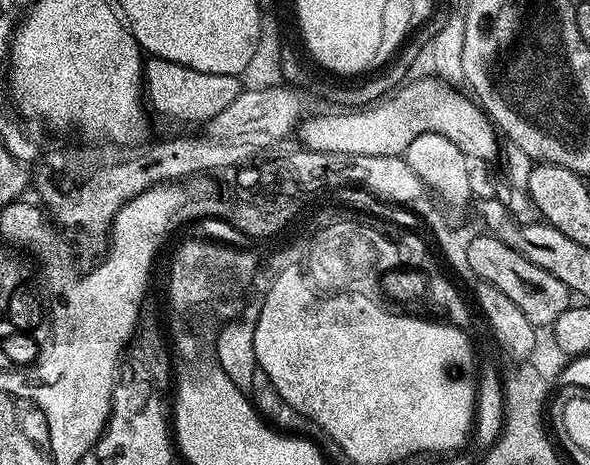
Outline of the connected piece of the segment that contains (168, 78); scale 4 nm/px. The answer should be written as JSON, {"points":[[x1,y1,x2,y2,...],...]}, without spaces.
{"points":[[146,58,143,63,143,95,147,100,154,116,162,115,165,119,170,119,173,123,201,123,208,125,212,119,219,117,235,97,243,90,242,80,235,75,227,73,199,73,199,69,191,69,187,65,179,65,175,61,166,59]]}

